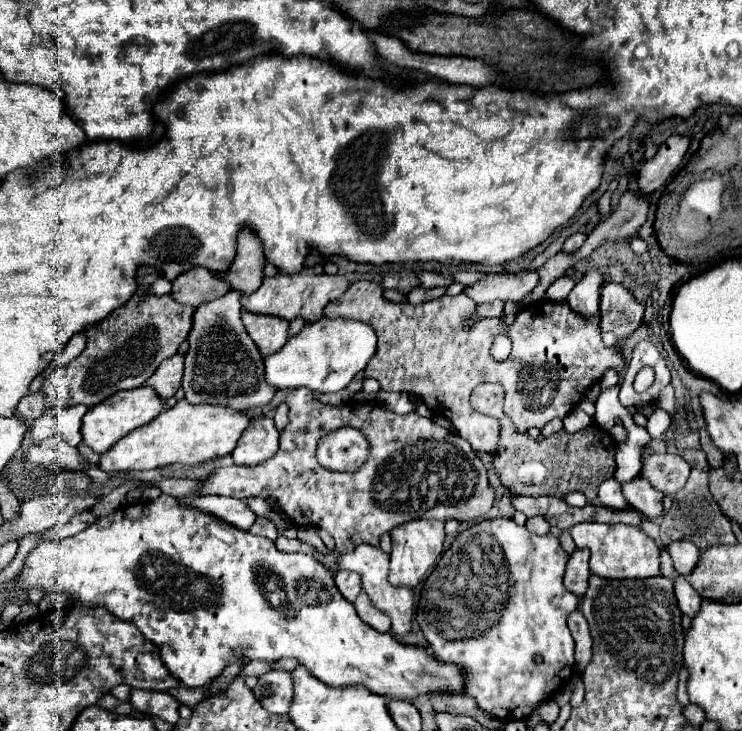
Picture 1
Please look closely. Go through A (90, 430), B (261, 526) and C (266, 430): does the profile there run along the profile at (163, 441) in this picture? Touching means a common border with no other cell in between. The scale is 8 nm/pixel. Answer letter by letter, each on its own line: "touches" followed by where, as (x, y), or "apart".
A: touches (130, 431)
B: apart
C: touches (239, 436)

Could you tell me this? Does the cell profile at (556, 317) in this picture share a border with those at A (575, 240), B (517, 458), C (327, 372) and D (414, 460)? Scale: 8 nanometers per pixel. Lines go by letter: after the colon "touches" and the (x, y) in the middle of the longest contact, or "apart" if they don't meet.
A: apart
B: touches (514, 423)
C: touches (362, 322)
D: touches (465, 440)

